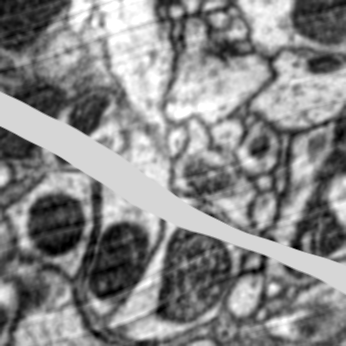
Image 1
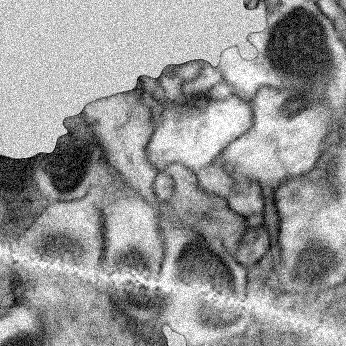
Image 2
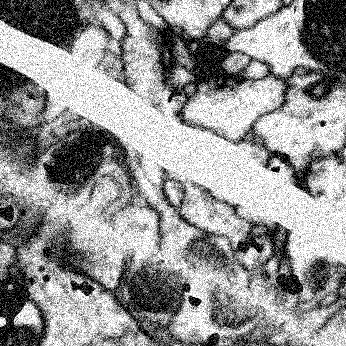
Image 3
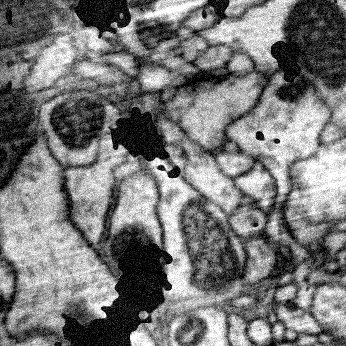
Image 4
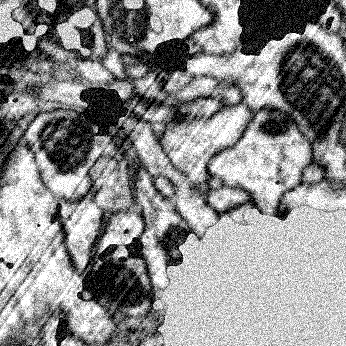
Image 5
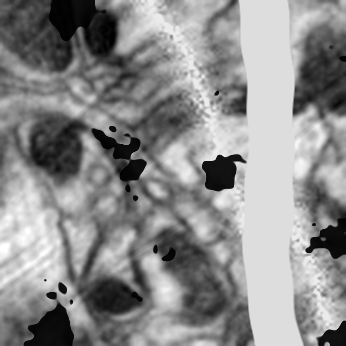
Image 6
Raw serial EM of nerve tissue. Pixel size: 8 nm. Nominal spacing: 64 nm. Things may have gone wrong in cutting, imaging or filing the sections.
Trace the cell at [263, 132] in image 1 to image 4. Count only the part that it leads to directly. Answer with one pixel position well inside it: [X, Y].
[257, 183]

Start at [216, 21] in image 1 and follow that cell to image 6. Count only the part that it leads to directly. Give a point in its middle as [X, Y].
[142, 90]

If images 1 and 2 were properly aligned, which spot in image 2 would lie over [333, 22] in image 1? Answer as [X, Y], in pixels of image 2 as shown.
[309, 53]

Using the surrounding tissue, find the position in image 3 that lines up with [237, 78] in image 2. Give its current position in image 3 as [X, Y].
[270, 59]

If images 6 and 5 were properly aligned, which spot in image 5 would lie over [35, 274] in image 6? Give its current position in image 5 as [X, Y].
[35, 259]

